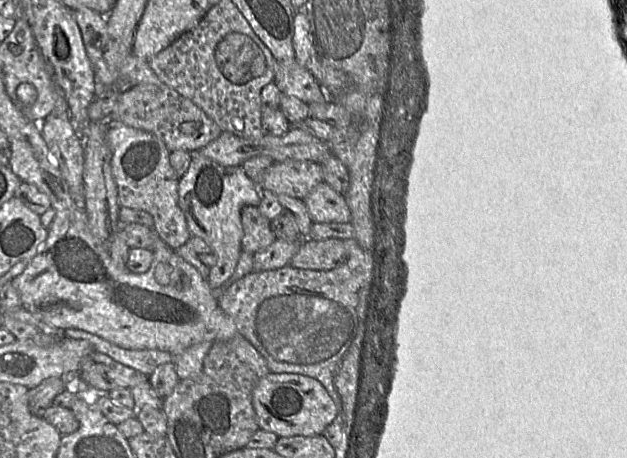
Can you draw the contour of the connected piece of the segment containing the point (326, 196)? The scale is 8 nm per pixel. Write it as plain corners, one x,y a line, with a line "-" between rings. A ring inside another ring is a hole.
326,182
316,186
303,201
313,223
351,222
351,212
344,194
333,190

